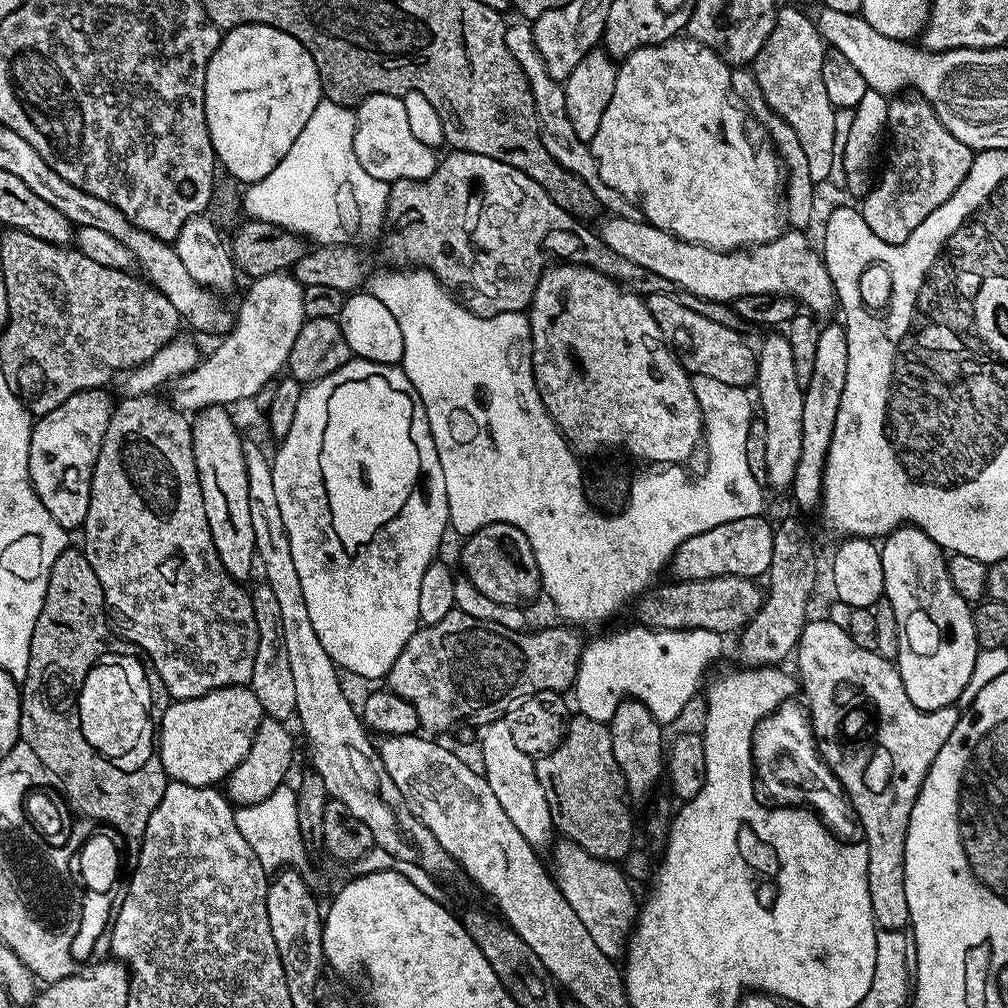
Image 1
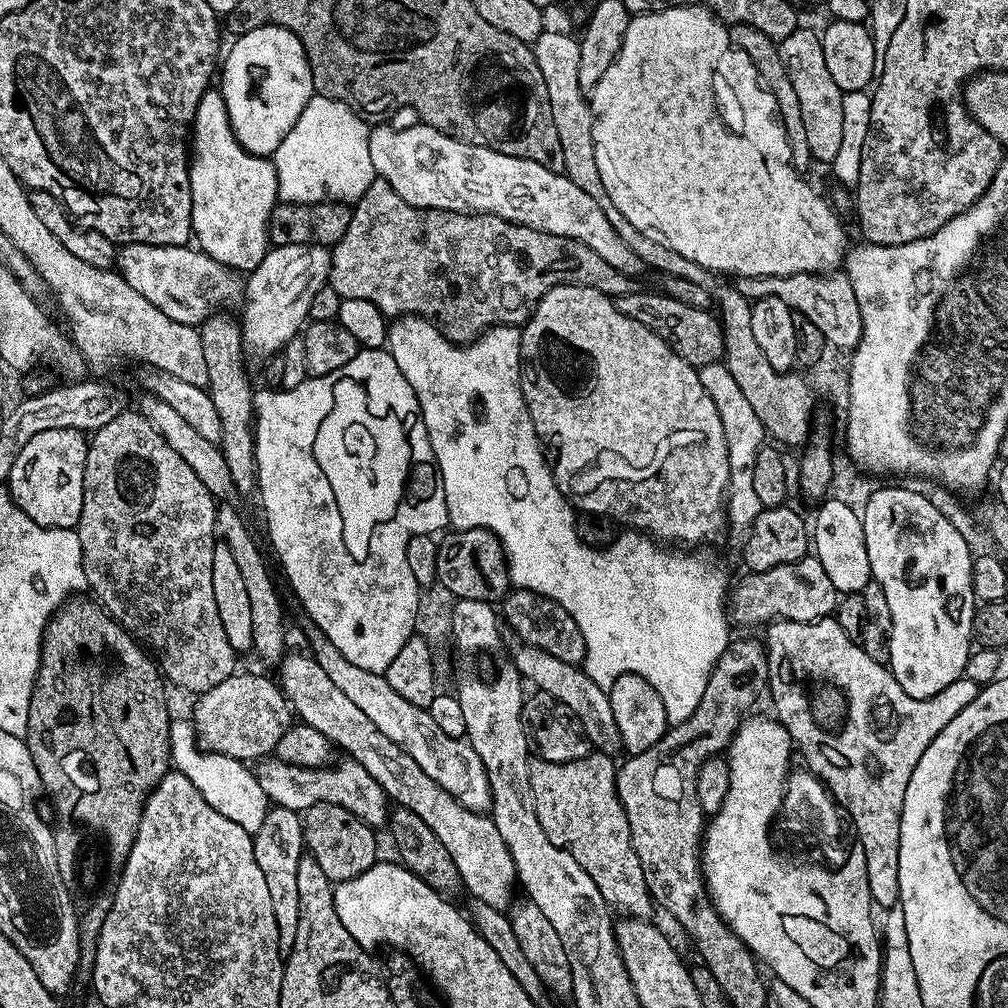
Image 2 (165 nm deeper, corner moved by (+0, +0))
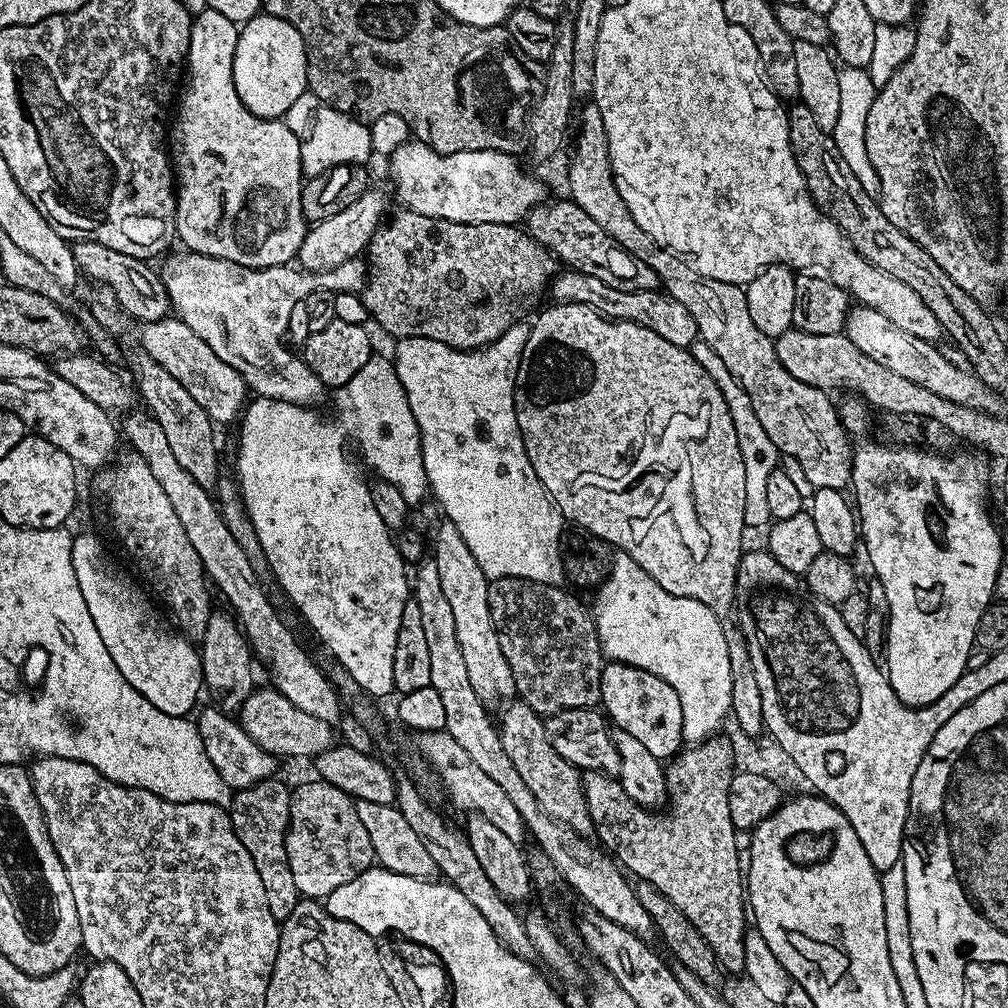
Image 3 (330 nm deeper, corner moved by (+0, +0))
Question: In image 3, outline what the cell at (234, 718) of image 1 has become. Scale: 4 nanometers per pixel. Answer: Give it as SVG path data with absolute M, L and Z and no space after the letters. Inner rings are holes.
M257 687L246 698L246 702L238 713L238 722L262 746L264 752L271 756L283 758L283 756L309 756L315 758L321 756L326 750L334 747L333 725L322 722L322 718L314 718L314 714L306 714L306 710L298 710L290 698L286 698L275 687Z

